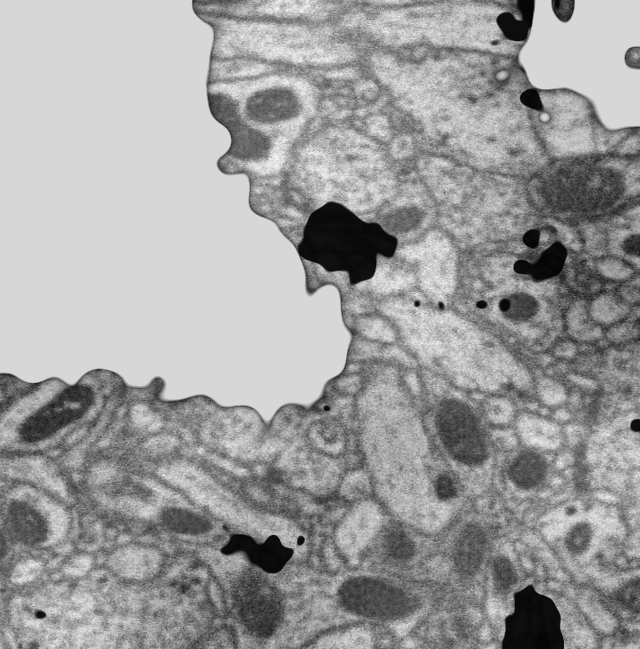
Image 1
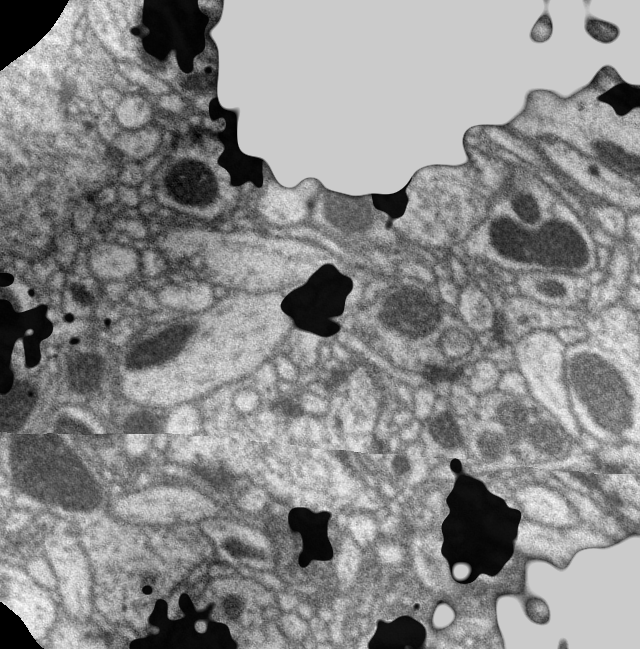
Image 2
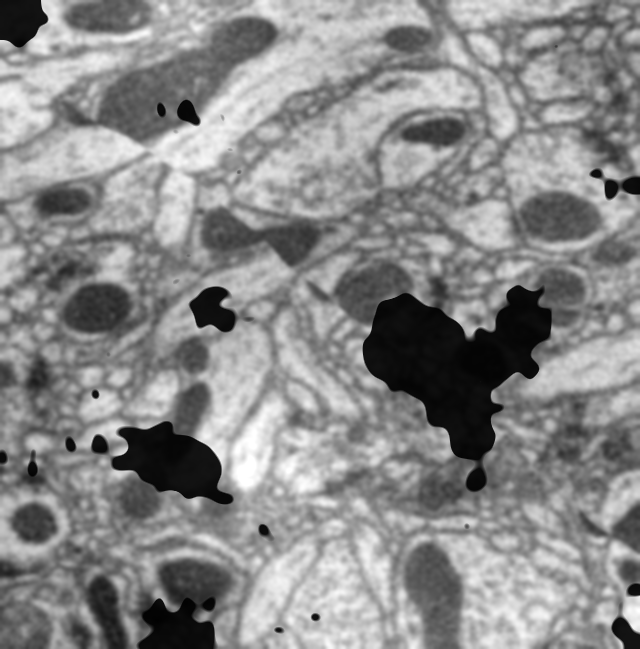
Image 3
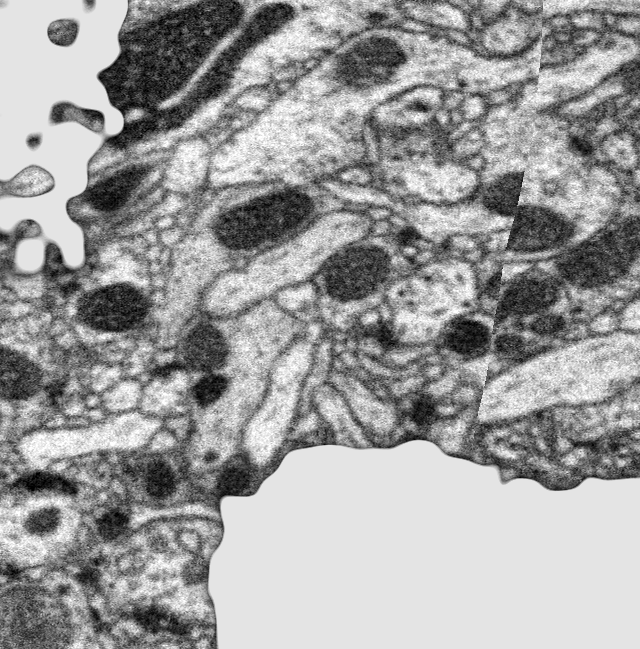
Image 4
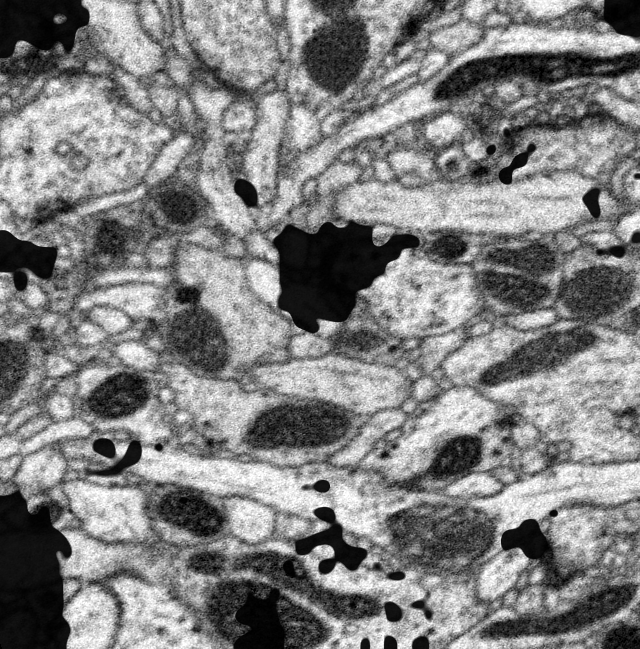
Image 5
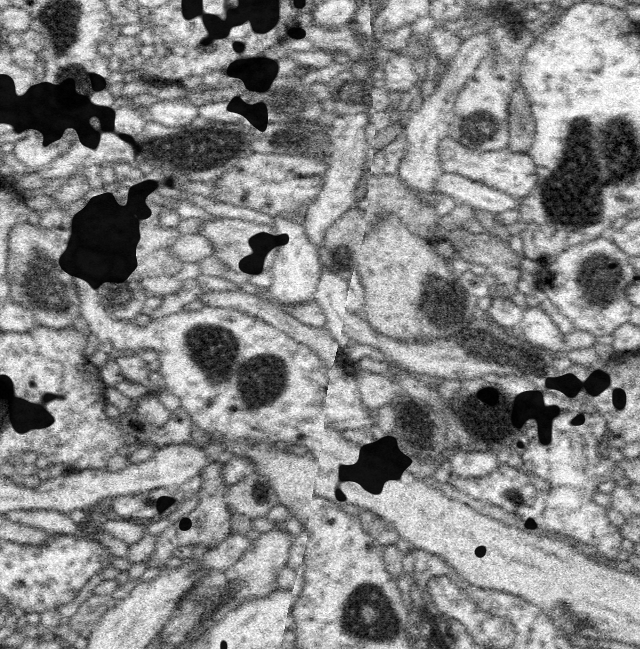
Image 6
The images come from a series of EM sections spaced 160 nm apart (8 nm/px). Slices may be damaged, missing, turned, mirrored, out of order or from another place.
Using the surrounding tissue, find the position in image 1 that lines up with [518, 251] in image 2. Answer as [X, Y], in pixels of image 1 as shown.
[235, 150]

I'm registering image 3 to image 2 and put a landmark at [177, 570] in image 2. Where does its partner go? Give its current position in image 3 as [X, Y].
[374, 579]

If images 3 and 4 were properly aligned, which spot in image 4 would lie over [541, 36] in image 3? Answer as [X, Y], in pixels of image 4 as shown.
[527, 7]

